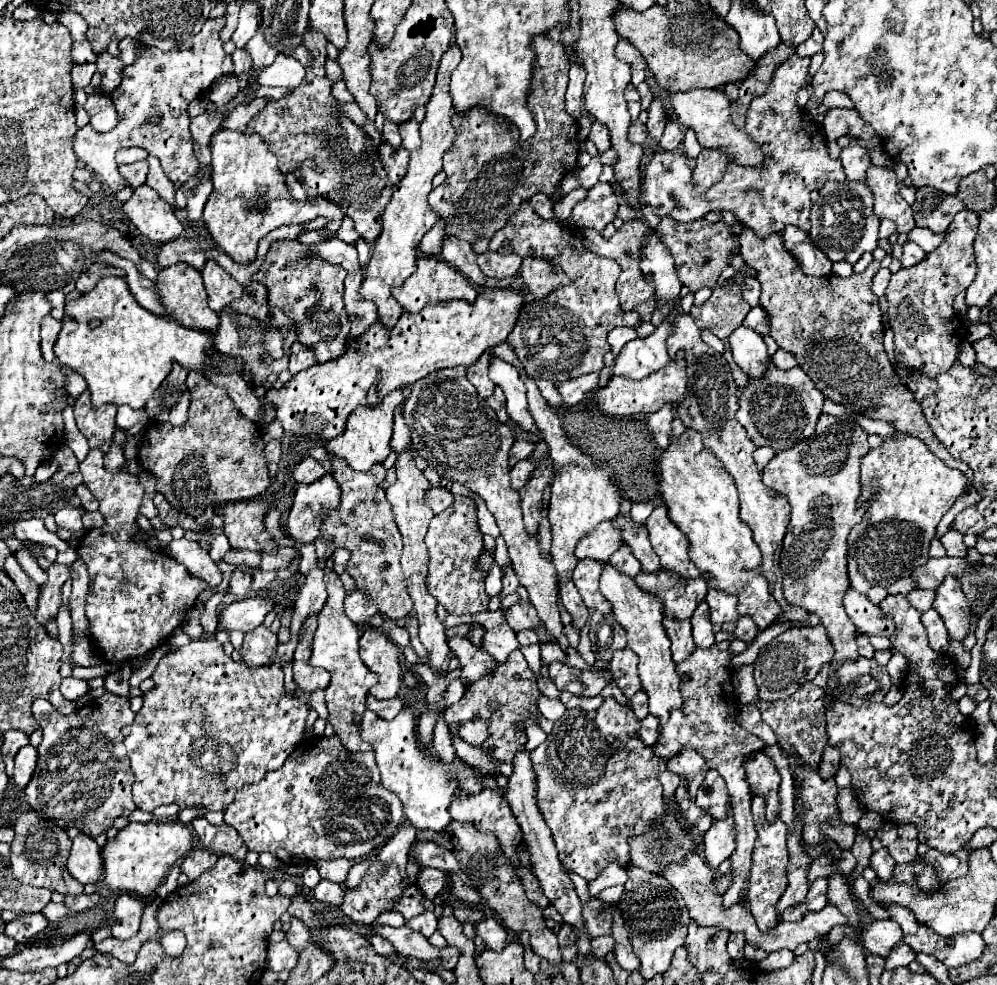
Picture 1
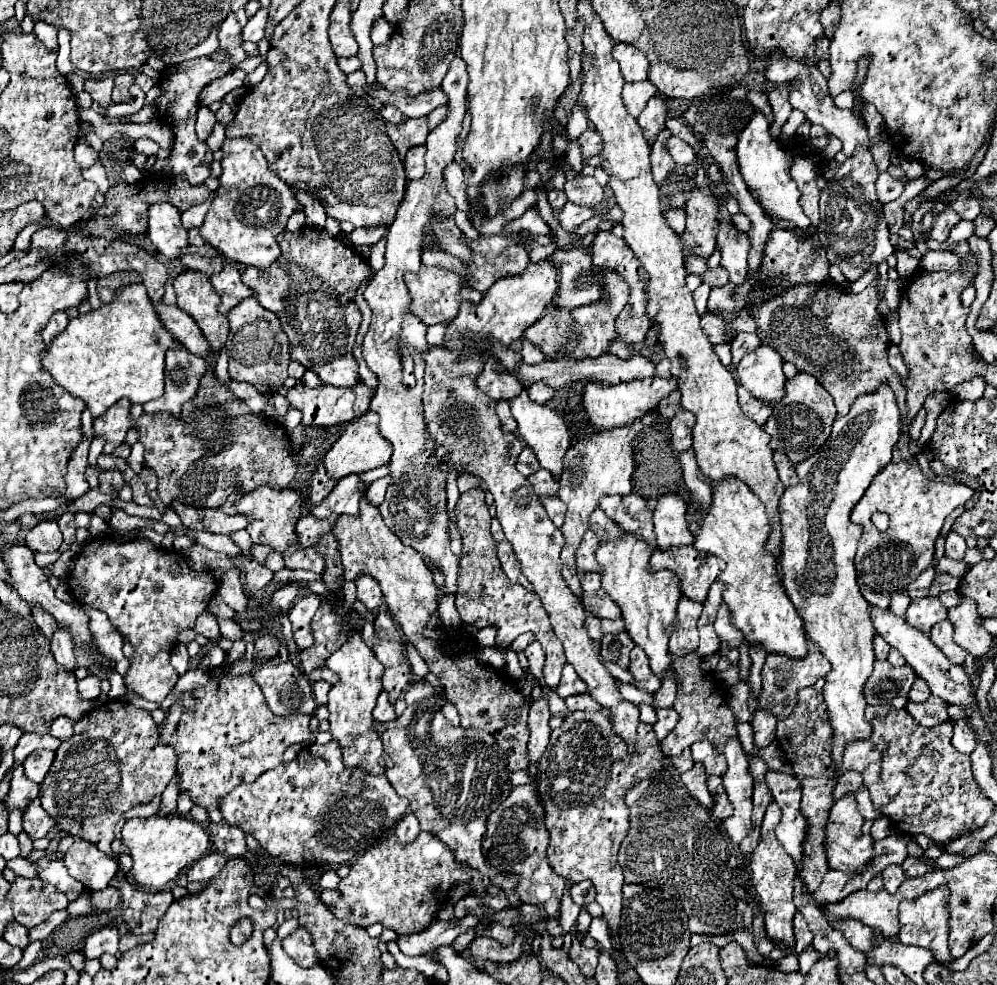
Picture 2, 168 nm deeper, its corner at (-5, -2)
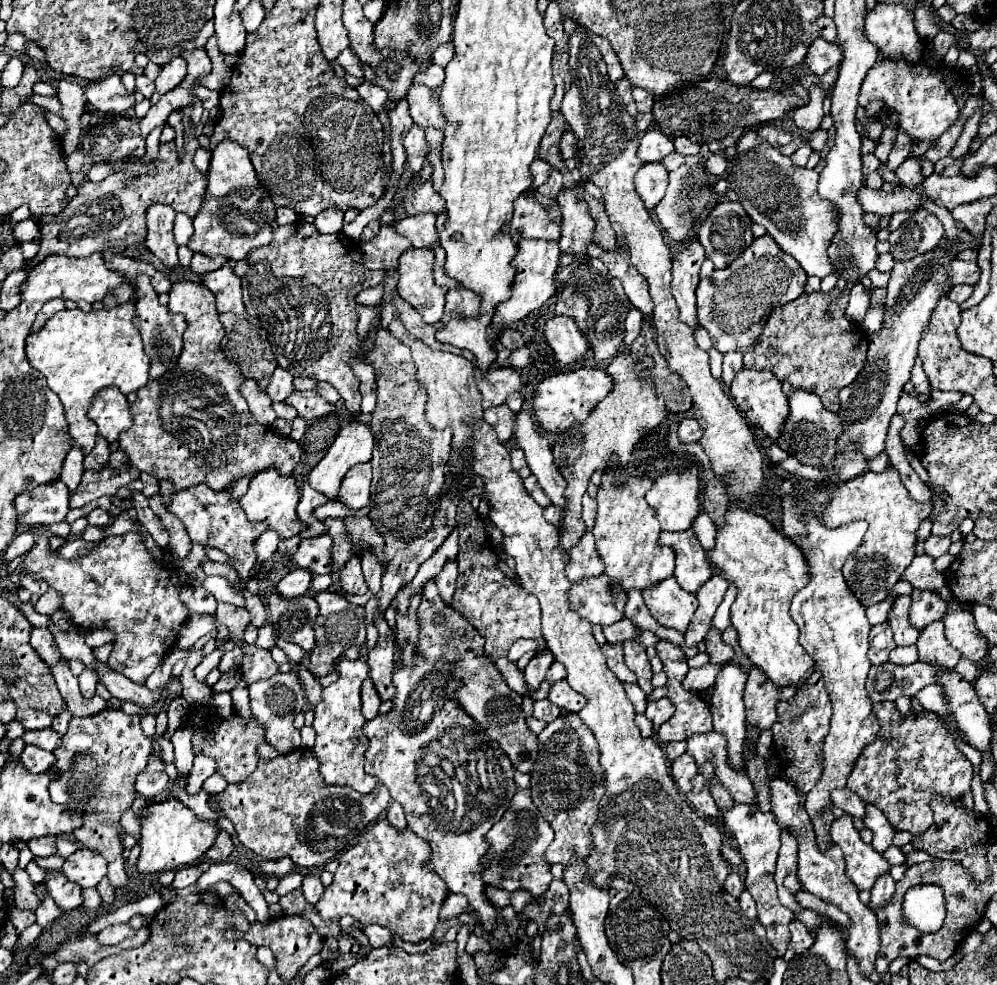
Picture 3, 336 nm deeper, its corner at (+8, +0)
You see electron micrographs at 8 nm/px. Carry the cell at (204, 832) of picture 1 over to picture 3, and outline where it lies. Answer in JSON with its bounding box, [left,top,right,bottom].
[206,831,232,863]

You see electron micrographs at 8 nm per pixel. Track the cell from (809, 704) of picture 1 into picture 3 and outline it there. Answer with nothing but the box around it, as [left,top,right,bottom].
[772,669,832,793]

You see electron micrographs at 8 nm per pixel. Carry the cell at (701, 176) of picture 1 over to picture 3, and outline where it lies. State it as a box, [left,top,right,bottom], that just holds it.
[672,241,704,331]

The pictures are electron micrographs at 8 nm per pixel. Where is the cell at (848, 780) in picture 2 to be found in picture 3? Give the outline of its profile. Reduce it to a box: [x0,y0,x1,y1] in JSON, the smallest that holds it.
[832,789,866,819]

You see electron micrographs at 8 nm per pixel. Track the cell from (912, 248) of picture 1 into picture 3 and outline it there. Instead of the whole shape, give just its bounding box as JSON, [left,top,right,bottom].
[950,259,980,285]

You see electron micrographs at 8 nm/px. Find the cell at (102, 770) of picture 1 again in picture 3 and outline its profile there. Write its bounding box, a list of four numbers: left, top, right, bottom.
[50,709,152,887]

